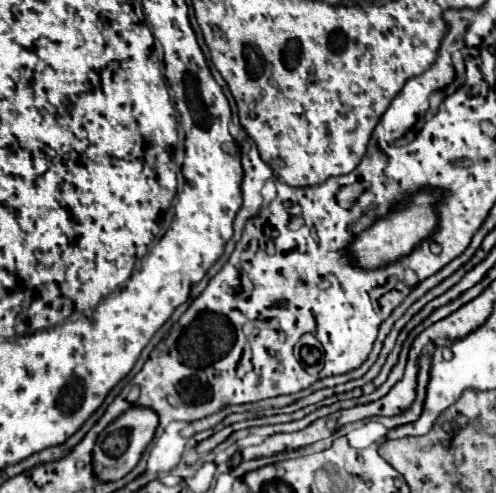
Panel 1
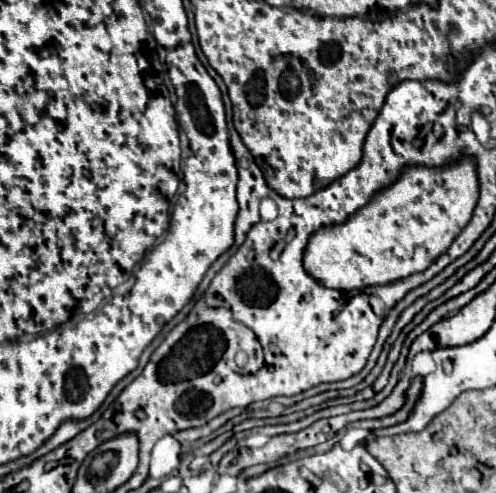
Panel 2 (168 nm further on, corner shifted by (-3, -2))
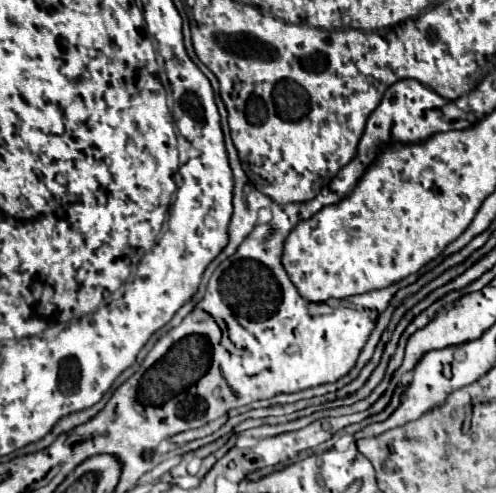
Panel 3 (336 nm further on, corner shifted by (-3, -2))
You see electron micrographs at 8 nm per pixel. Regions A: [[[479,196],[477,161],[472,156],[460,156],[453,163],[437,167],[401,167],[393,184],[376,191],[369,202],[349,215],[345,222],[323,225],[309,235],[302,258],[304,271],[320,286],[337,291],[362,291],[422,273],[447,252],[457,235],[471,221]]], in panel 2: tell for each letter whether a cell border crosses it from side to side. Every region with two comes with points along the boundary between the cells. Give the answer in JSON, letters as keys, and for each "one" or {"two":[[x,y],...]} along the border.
{"A":"one"}

